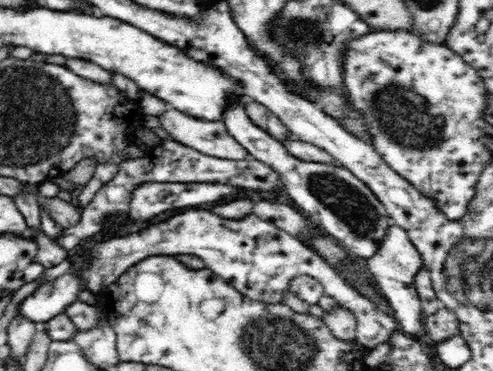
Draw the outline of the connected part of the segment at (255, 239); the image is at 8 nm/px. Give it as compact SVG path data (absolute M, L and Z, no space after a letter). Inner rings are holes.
M207 208L187 209L165 222L153 224L124 237L97 243L92 248L88 267L82 272L87 288L95 294L109 291L115 280L130 266L149 256L192 254L204 260L207 269L226 280L241 294L267 304L281 303L291 278L303 274L316 278L323 285L325 295L333 297L357 317L357 343L369 349L388 342L399 330L397 320L390 312L376 306L371 299L347 285L323 257L273 223L263 221L255 215L238 221L224 219L205 210Z

